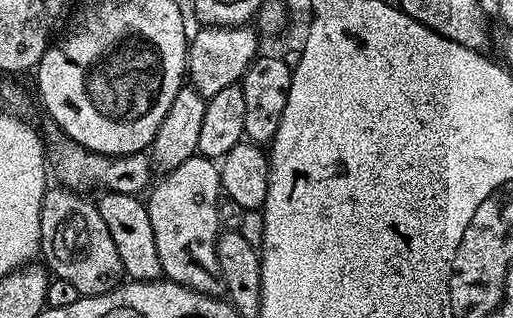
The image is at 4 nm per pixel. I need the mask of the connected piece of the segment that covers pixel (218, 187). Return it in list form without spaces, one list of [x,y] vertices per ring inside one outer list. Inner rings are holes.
[[[193,155],[188,161],[184,161],[184,165],[176,165],[176,169],[165,172],[161,176],[162,180],[155,182],[149,188],[148,196],[145,200],[146,208],[148,209],[148,217],[152,221],[152,234],[156,236],[156,253],[160,257],[160,265],[162,266],[162,274],[165,278],[169,279],[171,283],[179,283],[188,289],[192,289],[201,295],[212,295],[215,297],[222,297],[227,294],[226,278],[222,275],[220,269],[220,257],[218,256],[218,236],[222,223],[222,211],[218,208],[218,202],[223,202],[224,196],[222,193],[222,182],[220,181],[220,173],[218,172],[219,164],[213,159],[206,158],[205,155]]]

